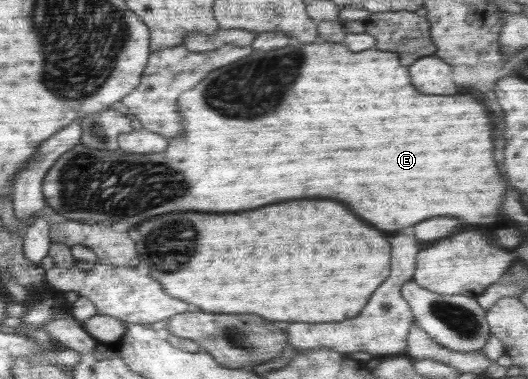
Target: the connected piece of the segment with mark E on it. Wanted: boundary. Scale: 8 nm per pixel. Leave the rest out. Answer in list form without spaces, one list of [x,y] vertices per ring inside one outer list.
[[[296,39],[277,50],[259,52],[253,50],[249,56],[237,62],[213,70],[197,86],[183,91],[178,98],[179,113],[183,115],[183,134],[169,138],[165,152],[161,154],[125,154],[121,150],[91,150],[81,144],[65,152],[53,168],[47,172],[42,182],[43,196],[48,212],[58,212],[67,221],[83,223],[129,222],[129,224],[111,224],[117,230],[131,230],[139,222],[145,222],[153,216],[175,212],[175,210],[203,210],[203,212],[239,212],[253,210],[265,204],[275,204],[293,198],[331,198],[335,202],[345,202],[349,208],[359,214],[363,220],[373,222],[381,230],[401,230],[405,226],[415,226],[417,222],[433,216],[453,216],[465,224],[491,224],[497,220],[503,206],[509,184],[493,160],[493,122],[485,106],[471,94],[459,96],[429,96],[417,92],[411,82],[407,68],[399,64],[399,55],[393,51],[380,51],[375,48],[363,52],[349,52],[342,43],[331,43],[318,39],[313,43],[299,43]]]

